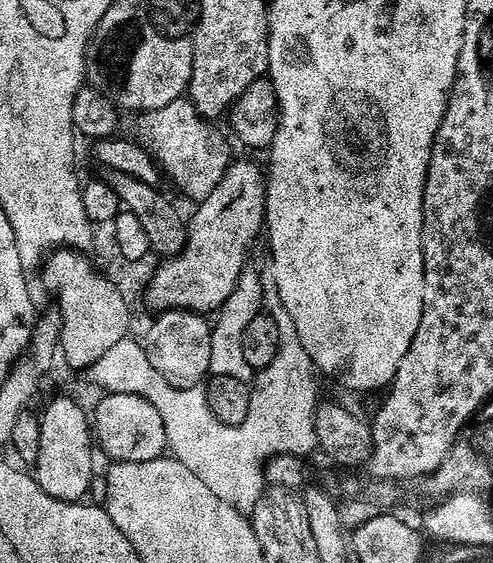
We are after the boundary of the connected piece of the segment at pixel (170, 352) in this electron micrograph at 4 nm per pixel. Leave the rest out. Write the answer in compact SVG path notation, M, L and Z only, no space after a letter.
M162 312L143 336L147 358L163 378L178 386L197 386L210 375L213 324L199 312Z

